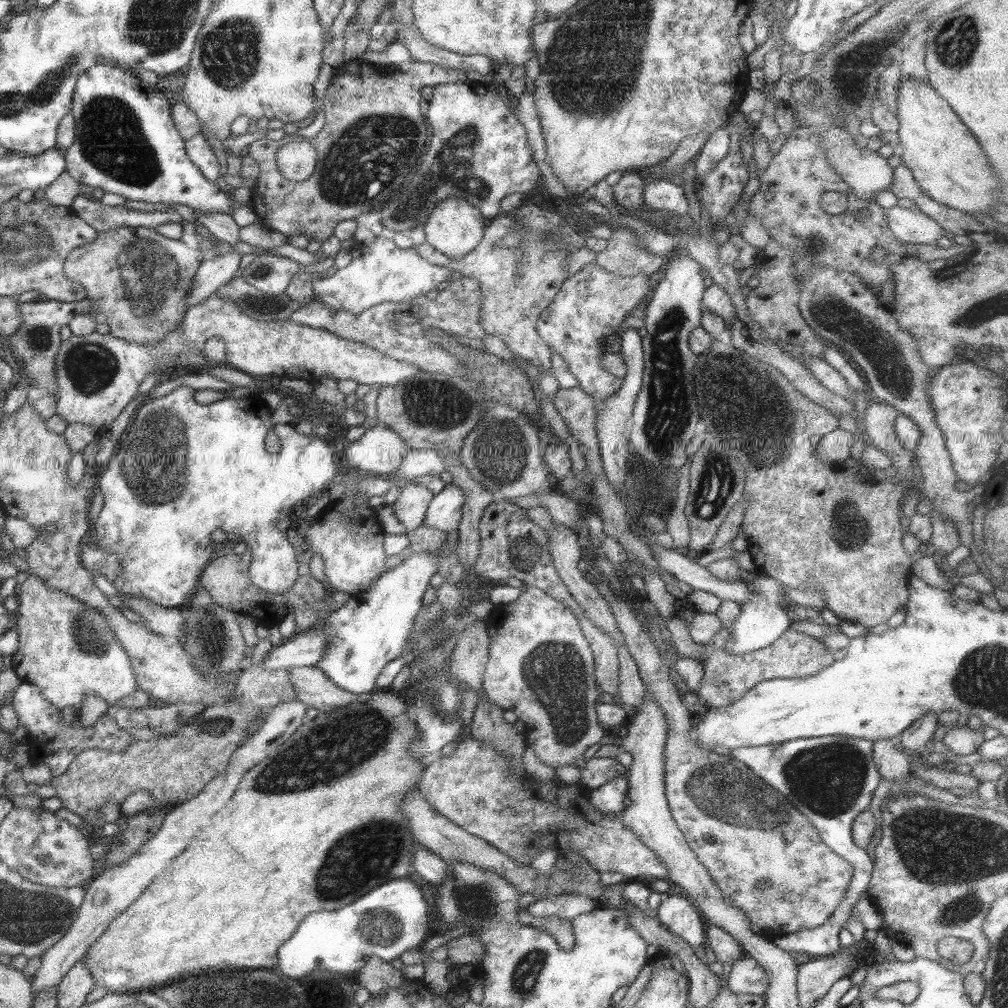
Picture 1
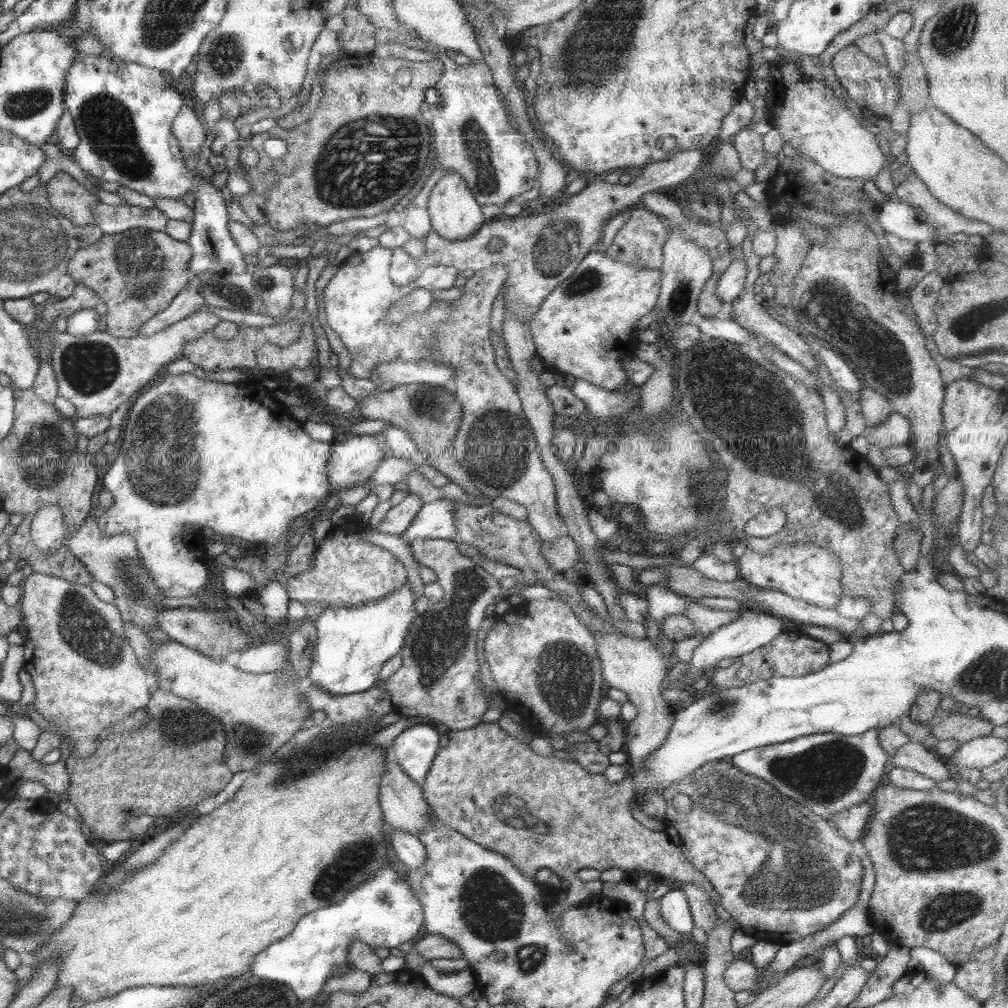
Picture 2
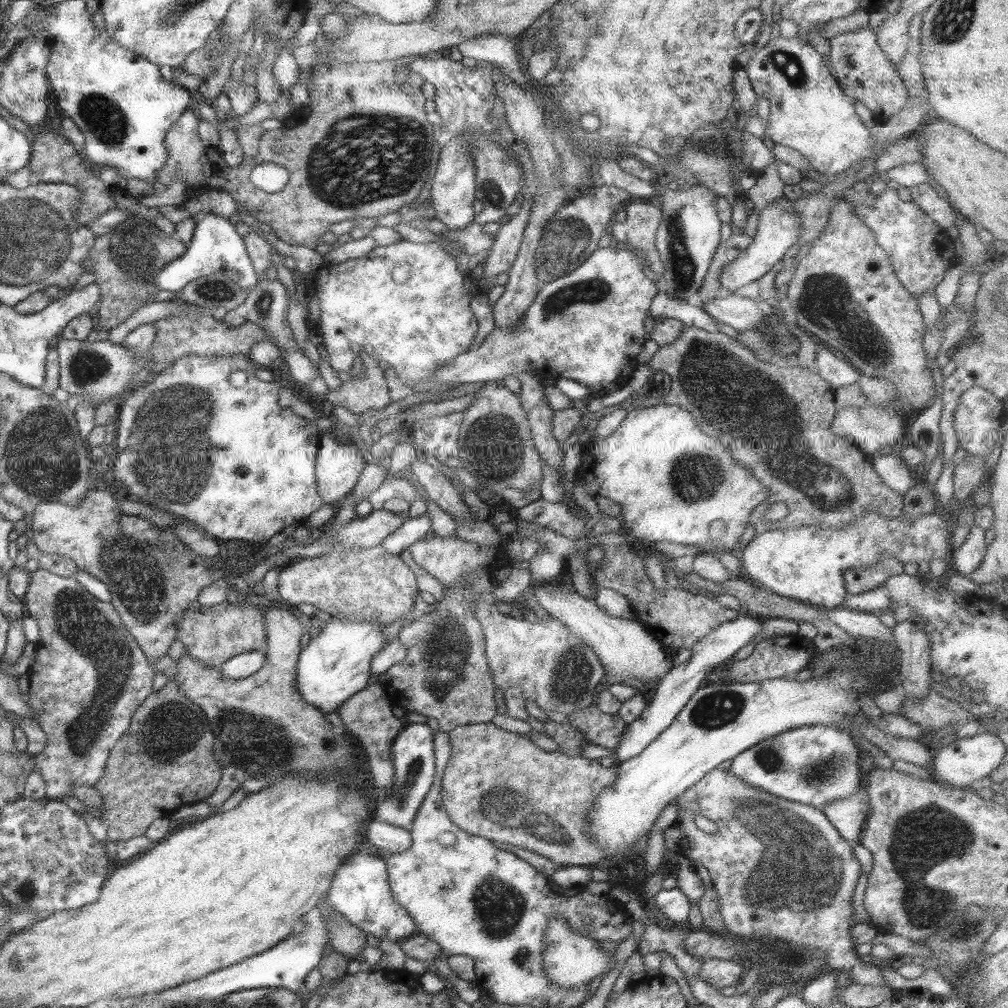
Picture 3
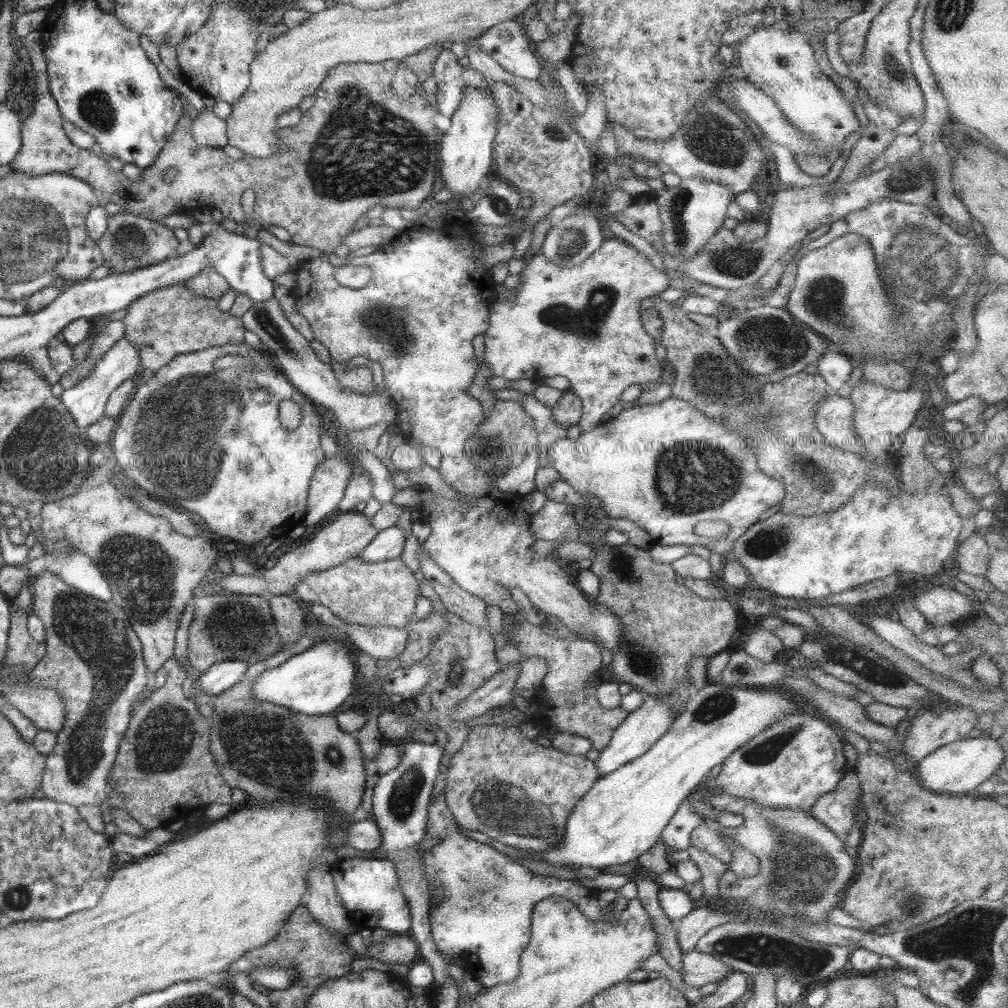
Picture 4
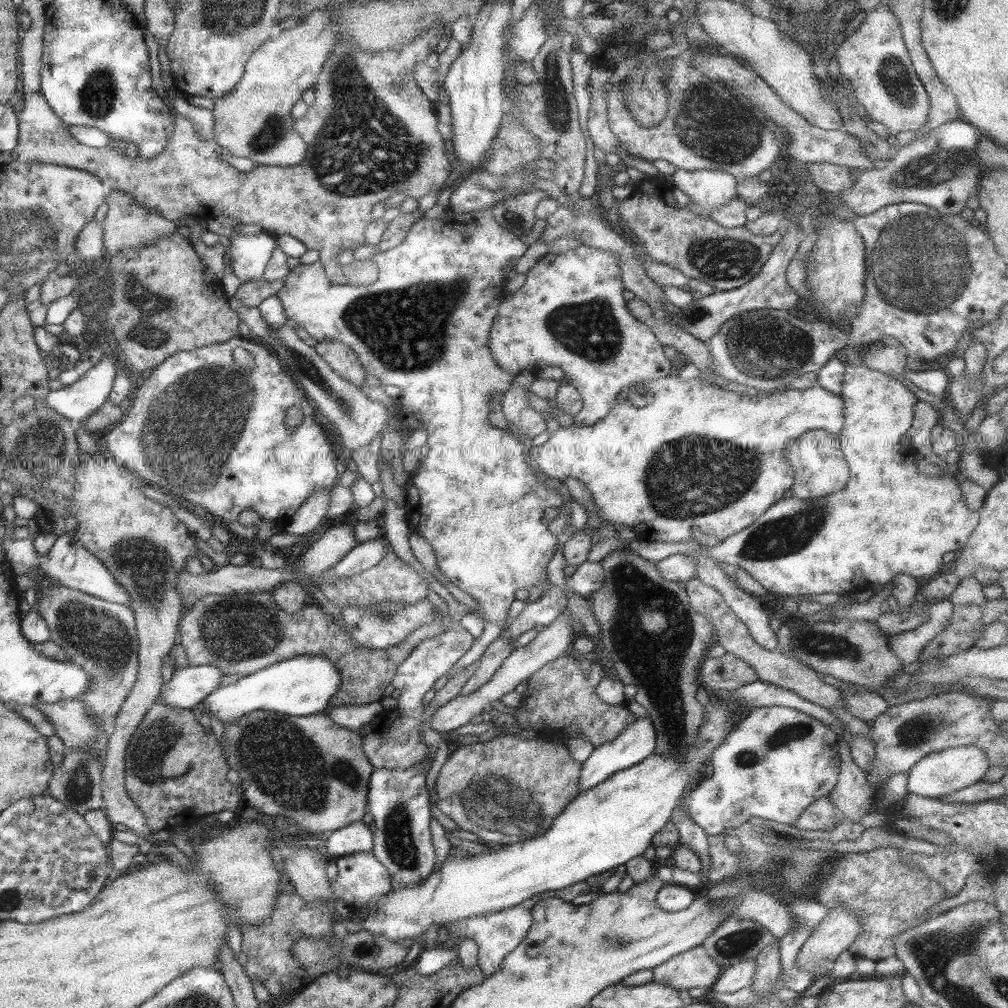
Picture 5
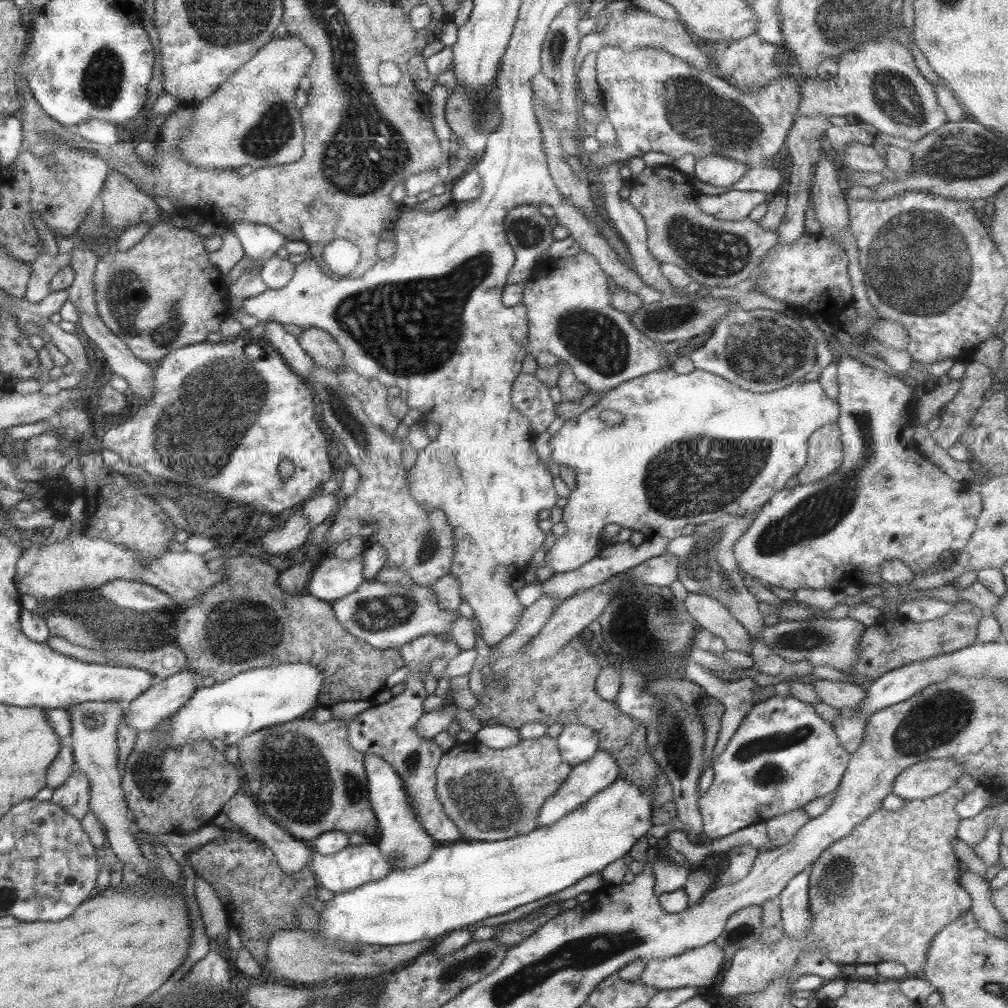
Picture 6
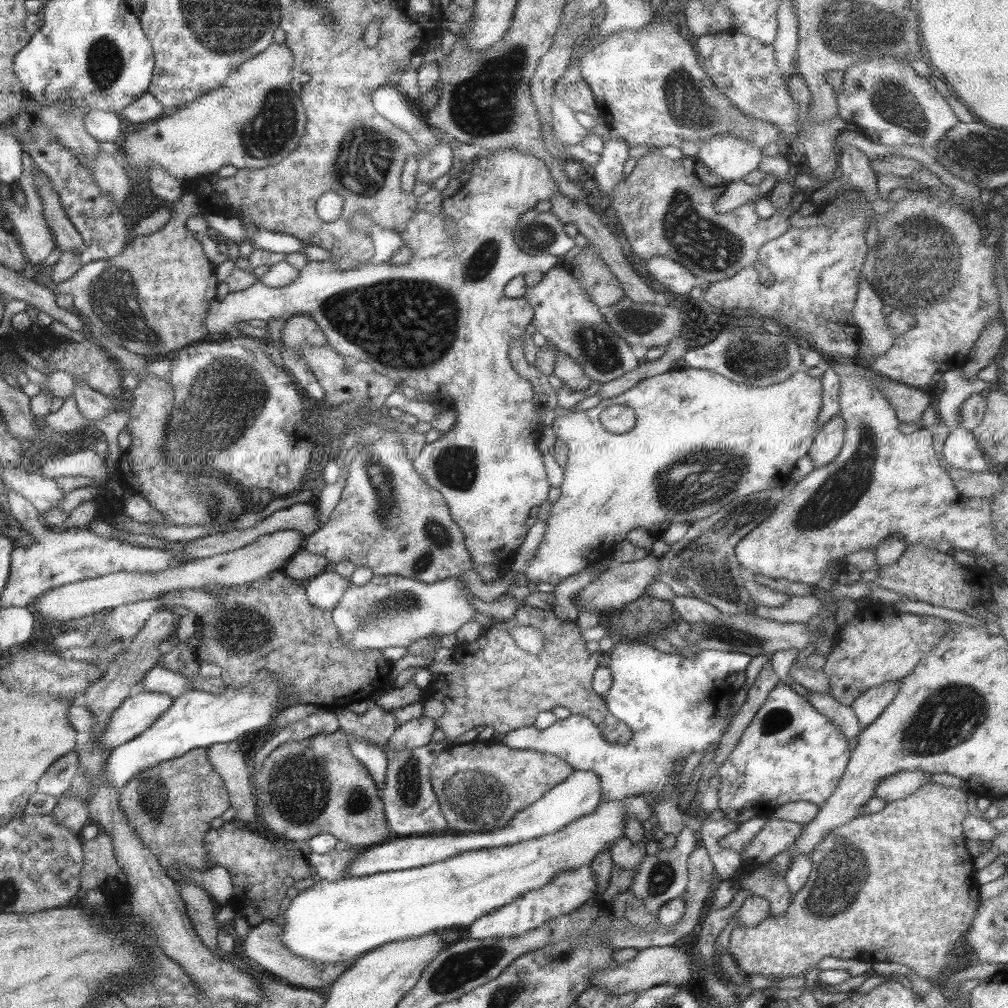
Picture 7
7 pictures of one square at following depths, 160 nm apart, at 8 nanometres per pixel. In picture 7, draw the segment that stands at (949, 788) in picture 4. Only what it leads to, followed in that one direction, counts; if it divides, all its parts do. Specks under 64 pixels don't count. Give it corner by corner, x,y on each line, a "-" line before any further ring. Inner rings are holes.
921,770
901,771
886,776
877,785
875,797
891,802
909,796
930,782
930,774

